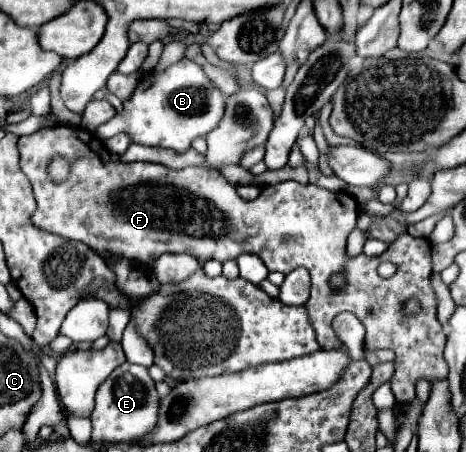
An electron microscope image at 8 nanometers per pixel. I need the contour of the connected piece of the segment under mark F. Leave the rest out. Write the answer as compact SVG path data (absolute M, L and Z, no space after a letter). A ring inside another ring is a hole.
M53 127L41 129L33 135L19 137L19 153L21 153L21 169L29 177L35 187L37 211L33 213L33 225L45 229L49 233L57 233L61 237L81 241L95 249L99 255L109 257L127 257L143 267L151 267L153 261L161 253L189 253L197 261L205 263L209 259L227 261L235 259L241 253L255 253L263 259L269 271L279 271L283 275L291 273L297 267L305 267L311 276L311 293L305 304L311 323L317 331L317 341L321 349L341 349L343 343L335 337L331 321L335 315L349 311L353 313L363 327L367 329L363 349L375 351L391 349L395 357L395 373L391 377L391 389L399 403L409 403L415 399L415 385L419 379L425 381L441 381L447 379L449 367L445 365L443 349L445 349L445 333L441 323L437 321L437 299L431 287L431 245L425 239L415 239L409 233L403 233L397 241L389 245L383 255L367 257L357 255L349 257L345 251L347 235L357 225L357 201L349 197L345 191L335 193L329 189L315 187L311 183L301 185L297 181L283 181L277 185L265 185L255 201L243 201L237 195L237 187L231 185L221 173L205 167L185 167L179 171L167 169L157 163L115 163L111 161L109 151L103 147L95 135L87 129L73 127ZM61 155L69 159L71 171L63 183L53 183L47 165L49 161ZM381 261L391 261L397 265L397 273L391 279L383 279L377 275L377 267ZM341 273L345 277L343 289L331 285L331 277ZM409 299L419 301L419 311L413 315L405 315L403 305Z

